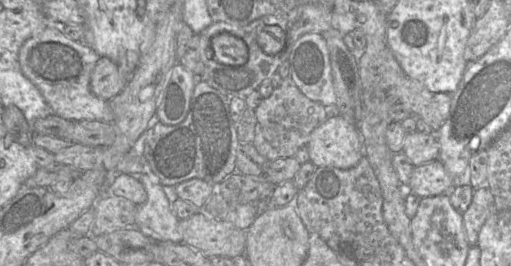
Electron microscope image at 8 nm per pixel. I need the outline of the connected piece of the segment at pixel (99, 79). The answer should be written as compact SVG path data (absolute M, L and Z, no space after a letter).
M102 57L91 74L90 88L98 98L110 101L122 92L129 79L122 74L116 63L107 57Z

